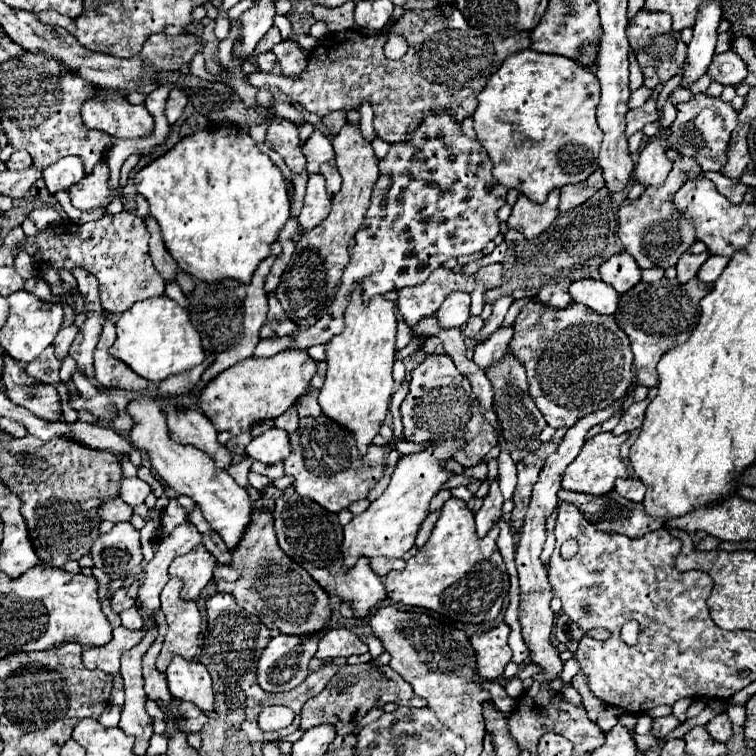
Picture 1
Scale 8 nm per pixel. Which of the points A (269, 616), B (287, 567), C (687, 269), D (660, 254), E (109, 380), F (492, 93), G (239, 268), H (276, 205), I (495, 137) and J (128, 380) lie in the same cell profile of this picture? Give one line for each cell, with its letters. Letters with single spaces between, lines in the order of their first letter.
A B
C
D
E J
F I
G H

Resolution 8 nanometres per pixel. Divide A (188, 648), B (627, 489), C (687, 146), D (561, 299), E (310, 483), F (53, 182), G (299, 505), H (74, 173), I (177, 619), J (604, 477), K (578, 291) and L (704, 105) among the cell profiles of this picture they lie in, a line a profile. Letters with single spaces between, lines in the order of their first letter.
A I
B
C L
D
E
F H
G
J
K

